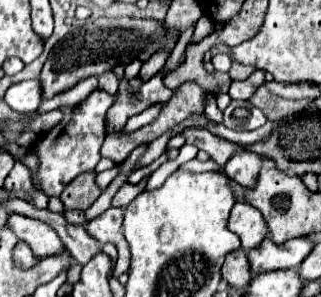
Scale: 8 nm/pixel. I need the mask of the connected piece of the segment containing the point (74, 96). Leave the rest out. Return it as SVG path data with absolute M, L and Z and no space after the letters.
M91 76L83 79L73 88L56 95L51 100L41 103L38 110L32 113L32 115L40 115L62 106L76 105L80 101L84 100L92 91L96 90L97 88L97 76Z

